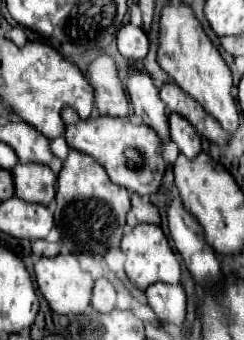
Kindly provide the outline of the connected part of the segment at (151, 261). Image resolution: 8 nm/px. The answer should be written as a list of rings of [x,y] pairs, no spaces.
[[[139,223],[137,227],[131,227],[125,231],[121,239],[121,249],[125,253],[125,273],[129,281],[137,283],[139,289],[147,289],[149,285],[161,281],[161,283],[179,283],[181,279],[181,265],[179,259],[175,257],[173,249],[169,247],[169,241],[159,225],[149,225],[149,223]]]

